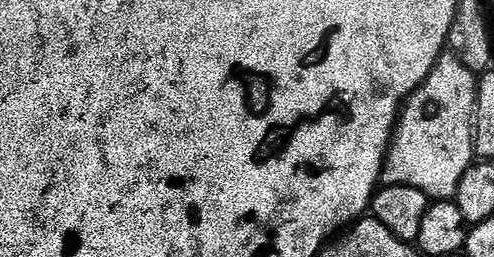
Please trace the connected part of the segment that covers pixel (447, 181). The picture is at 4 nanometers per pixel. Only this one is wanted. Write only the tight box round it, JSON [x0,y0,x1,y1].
[382,54,478,201]

